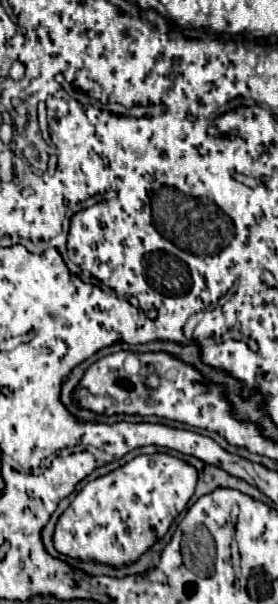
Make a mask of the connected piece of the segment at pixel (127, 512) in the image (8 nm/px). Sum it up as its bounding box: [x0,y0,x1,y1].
[54,452,198,566]

